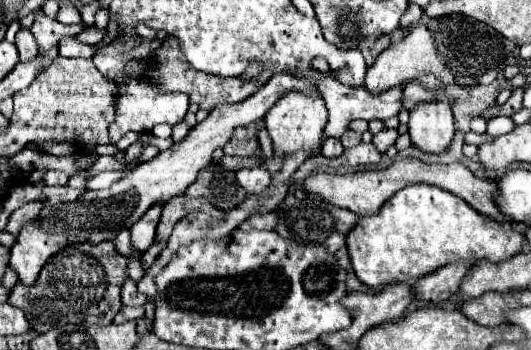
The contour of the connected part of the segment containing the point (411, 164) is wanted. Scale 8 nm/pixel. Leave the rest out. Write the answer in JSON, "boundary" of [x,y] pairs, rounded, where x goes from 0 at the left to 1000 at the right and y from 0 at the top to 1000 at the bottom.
{"boundary":[[[753,454],[742,460],[734,477],[716,483],[716,489],[674,489],[659,500],[629,500],[629,494],[591,494],[580,511],[573,511],[569,534],[580,551],[595,551],[606,569],[621,569],[625,586],[648,591],[670,614],[704,614],[716,603],[723,574],[731,574],[746,546],[761,540],[765,529],[776,523],[806,523],[821,529],[829,540],[840,540],[863,563],[870,563],[881,586],[893,586],[893,597],[908,614],[919,614],[938,631],[957,631],[930,580],[930,523],[908,506],[896,506],[874,466],[847,466],[847,471],[825,471],[825,466],[798,466],[791,454]]]}

